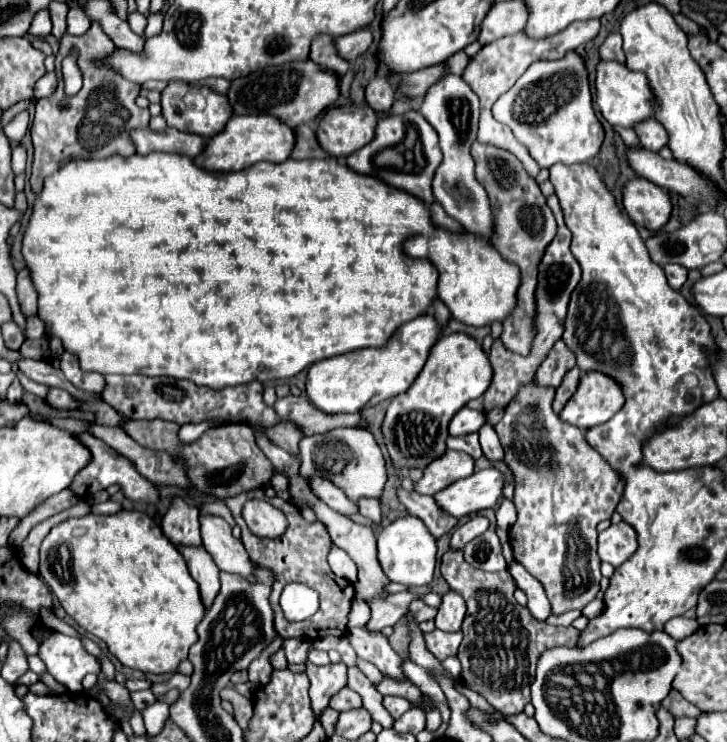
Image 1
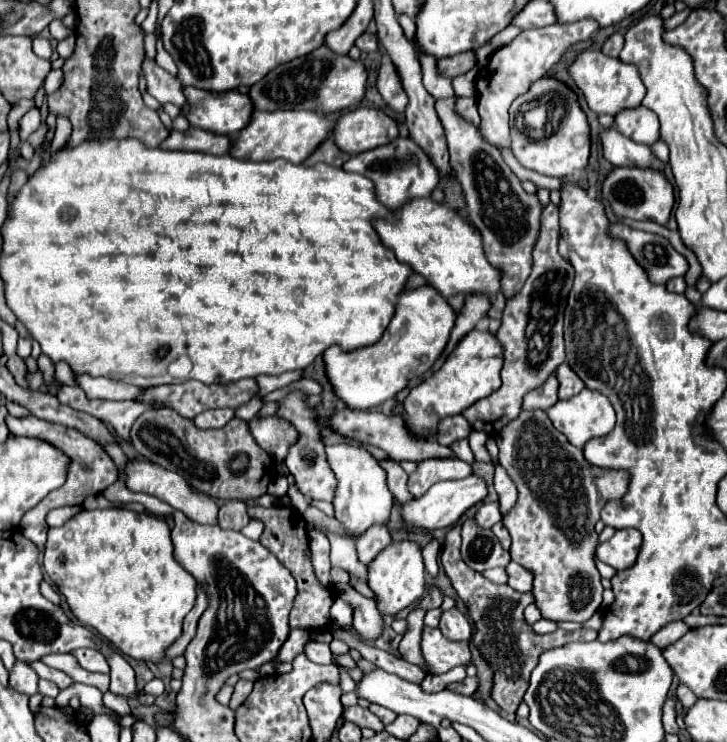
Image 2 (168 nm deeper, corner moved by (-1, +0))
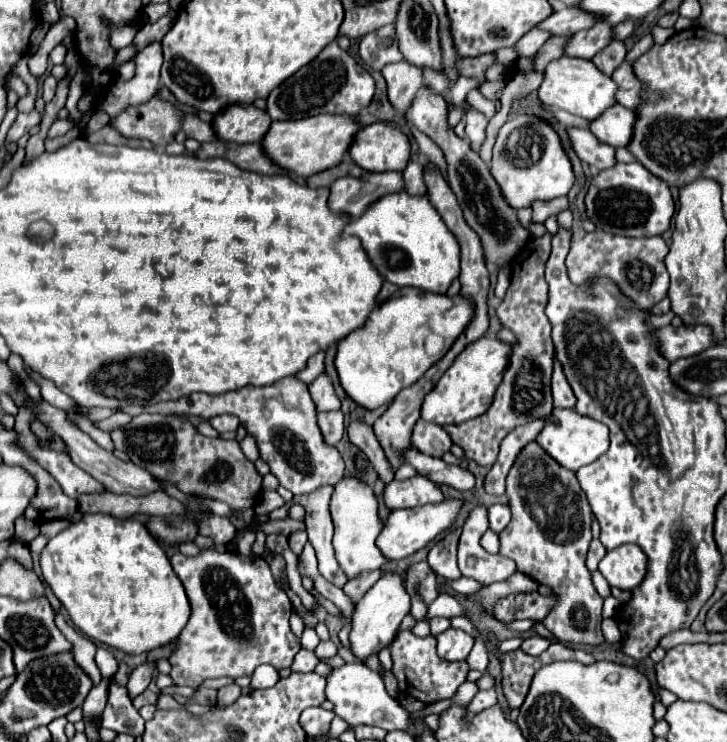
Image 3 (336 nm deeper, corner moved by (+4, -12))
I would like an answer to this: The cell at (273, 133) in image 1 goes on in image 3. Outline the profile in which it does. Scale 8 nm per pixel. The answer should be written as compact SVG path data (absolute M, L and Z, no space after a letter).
M318 114L302 120L286 120L272 122L262 146L266 154L282 168L292 170L300 176L312 176L326 168L334 168L342 162L344 154L354 142L356 132L362 124L354 116L338 116L338 114Z

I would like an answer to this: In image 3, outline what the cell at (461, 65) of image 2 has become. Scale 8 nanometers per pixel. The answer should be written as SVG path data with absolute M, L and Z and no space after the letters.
M482 54L476 58L462 58L462 64L458 64L458 68L462 68L462 76L478 78L480 84L484 84L484 72L494 62L496 62L494 54Z

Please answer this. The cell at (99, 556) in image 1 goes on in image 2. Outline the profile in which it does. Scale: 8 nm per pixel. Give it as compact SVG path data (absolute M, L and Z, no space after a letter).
M109 508L109 510L83 510L77 516L73 516L71 520L67 520L63 526L59 528L49 528L49 536L47 536L47 544L43 550L43 568L49 574L51 582L57 586L59 594L65 596L71 612L75 614L75 618L79 622L83 622L85 626L95 628L103 638L107 638L117 650L121 650L123 654L135 658L135 660L143 660L143 662L163 662L167 658L167 648L181 636L181 626L183 626L183 618L187 616L187 612L193 608L195 604L195 578L175 560L173 556L173 542L169 536L169 526L163 518L157 518L153 514L147 512L131 512L131 510L117 510L117 508Z

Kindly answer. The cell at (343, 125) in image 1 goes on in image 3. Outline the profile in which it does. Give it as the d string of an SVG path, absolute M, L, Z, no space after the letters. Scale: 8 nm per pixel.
M378 122L356 134L348 154L366 172L402 172L410 160L410 140L402 130Z

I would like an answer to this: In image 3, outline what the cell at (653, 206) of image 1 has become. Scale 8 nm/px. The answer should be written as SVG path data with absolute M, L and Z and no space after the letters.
M614 164L598 172L584 198L586 216L596 224L596 228L618 234L618 236L660 236L670 228L674 216L674 200L666 182L650 176L642 164Z

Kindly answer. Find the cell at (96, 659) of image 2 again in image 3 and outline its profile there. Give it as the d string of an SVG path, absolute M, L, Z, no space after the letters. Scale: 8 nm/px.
M100 648L100 650L96 652L96 664L98 664L102 676L114 676L116 670L118 670L116 658L112 656L110 650L104 650L104 648Z

